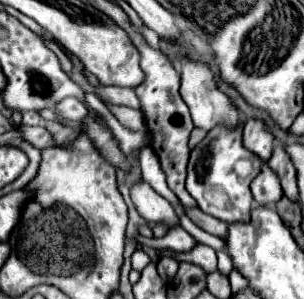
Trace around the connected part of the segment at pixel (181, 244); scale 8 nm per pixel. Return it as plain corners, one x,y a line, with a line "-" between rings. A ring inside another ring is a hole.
174,226
164,238
146,238
136,235
135,239
139,244
152,246
153,249
172,248
172,250
180,250
180,252
186,252
186,250
194,248
194,244
196,244
196,240
182,226

